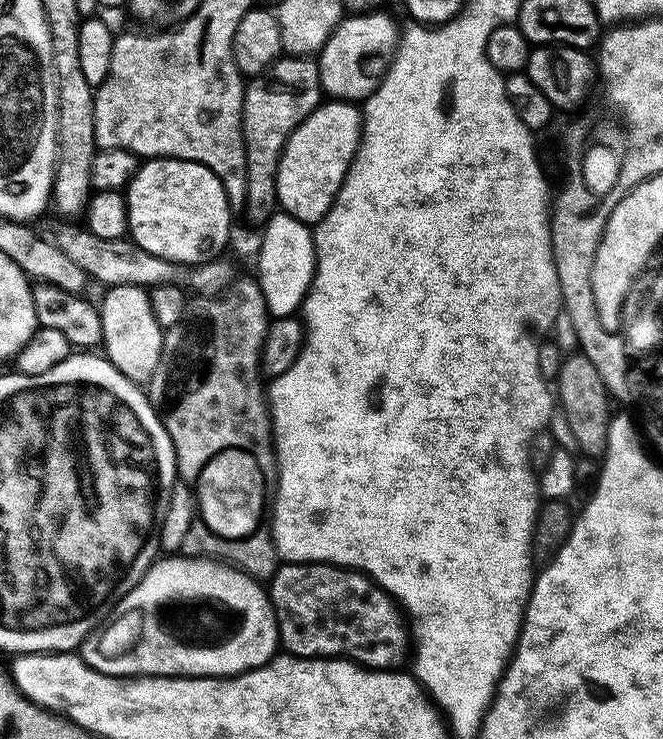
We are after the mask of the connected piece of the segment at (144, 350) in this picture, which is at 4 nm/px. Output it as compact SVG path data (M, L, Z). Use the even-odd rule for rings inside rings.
M137 284L108 288L105 293L104 305L101 303L98 311L104 335L102 348L105 348L103 351L106 353L106 359L127 380L147 382L152 379L158 366L165 337L152 309L151 295Z

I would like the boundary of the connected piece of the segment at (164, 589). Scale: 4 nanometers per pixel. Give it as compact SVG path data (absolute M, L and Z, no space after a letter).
M172 554L168 560L157 559L152 567L144 573L142 582L126 594L126 598L118 601L118 611L99 630L91 632L78 649L78 655L91 668L107 676L121 678L139 678L141 676L238 676L241 672L249 672L267 664L278 652L278 633L276 630L276 612L265 585L247 576L245 572L232 567L229 563L219 562L214 558L199 558Z

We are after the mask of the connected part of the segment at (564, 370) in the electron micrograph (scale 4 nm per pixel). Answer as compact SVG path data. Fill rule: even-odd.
M583 354L565 355L560 365L558 387L559 411L566 414L566 422L570 422L580 452L588 458L603 457L608 448L608 425L614 412L608 409L610 393L598 375L598 370L594 370L594 362L590 362L590 358Z

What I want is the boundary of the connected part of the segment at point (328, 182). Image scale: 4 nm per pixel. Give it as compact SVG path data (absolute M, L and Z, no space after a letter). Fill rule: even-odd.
M324 102L290 134L276 171L279 207L301 224L315 226L330 210L360 149L362 112L352 102Z

